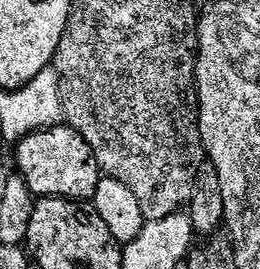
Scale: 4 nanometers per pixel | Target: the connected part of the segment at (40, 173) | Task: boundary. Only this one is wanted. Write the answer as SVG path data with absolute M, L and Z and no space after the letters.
M61 123L50 129L42 129L37 133L29 134L17 143L16 150L18 150L17 176L26 181L27 187L35 198L64 197L68 201L82 203L85 197L86 200L93 198L94 192L97 191L100 180L98 160L94 157L92 147L88 147L84 138L69 125Z

